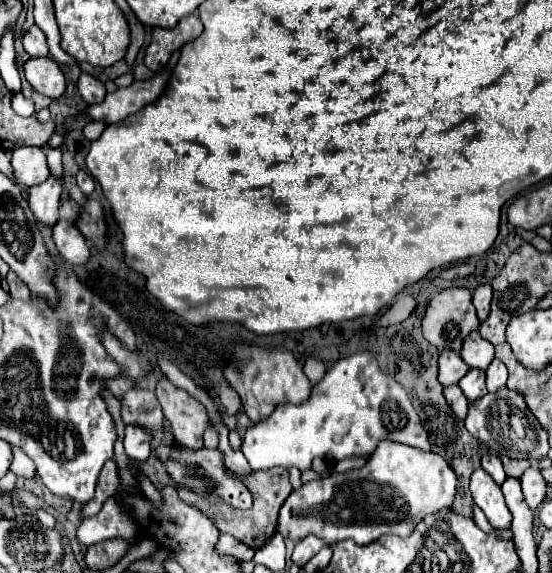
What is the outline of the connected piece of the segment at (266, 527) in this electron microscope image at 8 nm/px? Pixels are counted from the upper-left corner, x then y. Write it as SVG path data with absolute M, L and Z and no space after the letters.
M272 468L272 470L258 470L258 472L250 472L246 478L242 478L244 484L250 488L254 504L250 510L232 510L230 506L224 502L217 502L215 505L194 492L190 492L187 488L182 488L174 484L178 490L180 499L191 506L199 508L203 513L214 521L216 528L222 534L232 534L236 536L240 542L244 542L246 546L258 550L276 530L276 518L278 518L278 510L284 504L284 500L288 498L288 494L292 492L290 482L288 482L288 470L284 468Z

